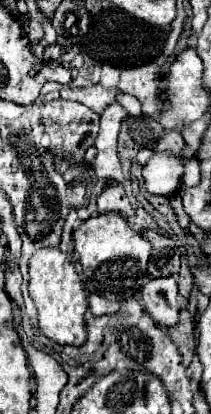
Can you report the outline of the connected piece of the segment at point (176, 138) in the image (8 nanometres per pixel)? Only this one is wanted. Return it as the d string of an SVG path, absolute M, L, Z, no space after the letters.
M166 131L166 135L156 143L154 149L164 149L164 151L170 151L170 153L182 153L184 149L184 139L180 133L172 133L172 131Z

